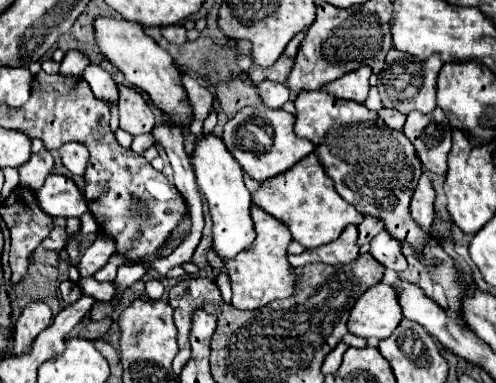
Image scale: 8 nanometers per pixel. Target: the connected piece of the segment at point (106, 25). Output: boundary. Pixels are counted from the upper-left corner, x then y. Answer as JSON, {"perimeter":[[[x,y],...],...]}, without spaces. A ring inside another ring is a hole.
{"perimeter":[[[99,16],[93,22],[93,30],[95,30],[95,40],[97,40],[101,54],[123,72],[123,76],[129,84],[147,92],[149,98],[165,114],[171,116],[171,122],[181,124],[187,132],[187,126],[191,122],[191,106],[189,106],[187,94],[185,94],[181,80],[179,80],[181,72],[179,72],[179,68],[175,68],[175,62],[169,56],[169,52],[163,50],[161,46],[157,46],[157,42],[153,38],[149,38],[139,24],[131,24],[123,18]]]}

